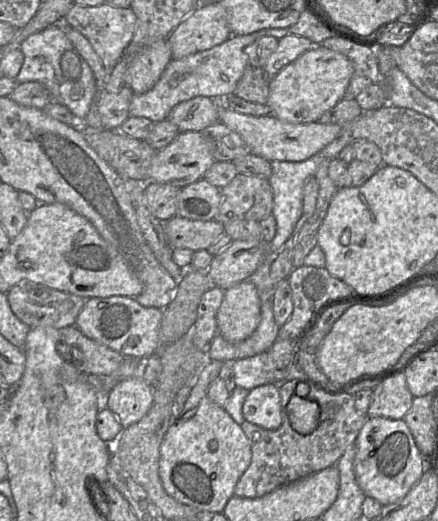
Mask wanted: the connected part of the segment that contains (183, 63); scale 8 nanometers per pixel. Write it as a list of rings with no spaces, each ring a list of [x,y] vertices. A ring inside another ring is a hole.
[[[289,28],[262,29],[247,35],[231,35],[225,42],[211,49],[179,60],[170,60],[157,83],[149,91],[133,95],[128,109],[129,116],[145,117],[156,123],[166,120],[177,104],[194,97],[225,99],[234,94],[238,81],[249,65],[249,47],[260,37],[272,36],[279,40],[287,34]]]

